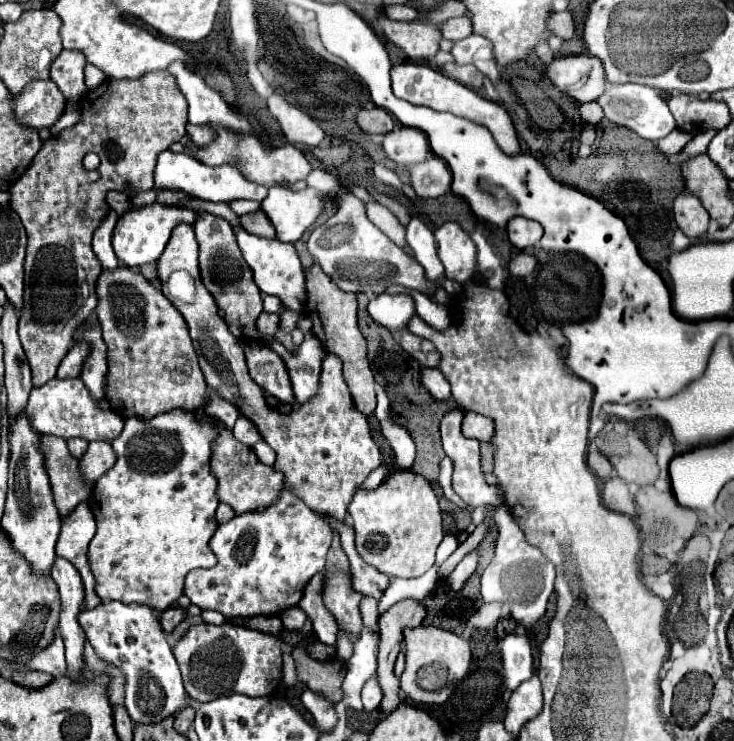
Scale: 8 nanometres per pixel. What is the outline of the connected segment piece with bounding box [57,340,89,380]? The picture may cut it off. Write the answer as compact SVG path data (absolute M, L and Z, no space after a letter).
M77 340L75 346L67 352L67 356L63 358L63 362L59 364L59 370L57 370L57 378L65 380L65 378L77 378L81 374L81 368L83 368L83 362L87 358L87 346Z

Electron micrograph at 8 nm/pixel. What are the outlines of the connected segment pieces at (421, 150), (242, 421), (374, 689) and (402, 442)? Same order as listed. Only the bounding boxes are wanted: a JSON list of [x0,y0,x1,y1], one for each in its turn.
[[383,122,431,166],[233,416,261,448],[361,676,383,712],[383,420,415,468]]

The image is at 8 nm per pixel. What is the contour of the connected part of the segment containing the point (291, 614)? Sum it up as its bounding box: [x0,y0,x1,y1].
[281,606,307,632]

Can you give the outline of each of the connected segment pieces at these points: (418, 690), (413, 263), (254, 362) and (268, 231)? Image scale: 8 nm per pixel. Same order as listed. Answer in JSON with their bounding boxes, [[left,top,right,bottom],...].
[[401,626,471,704],[307,192,437,294],[245,342,295,404],[239,210,275,238]]

